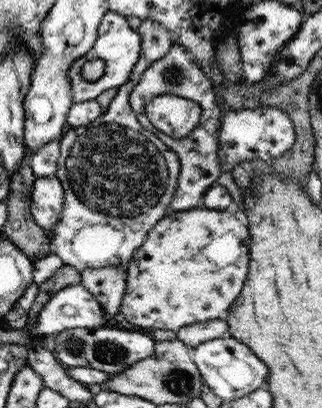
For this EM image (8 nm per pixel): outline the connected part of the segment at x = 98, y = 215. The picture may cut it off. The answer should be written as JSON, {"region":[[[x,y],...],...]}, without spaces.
{"region":[[[145,19],[136,30],[141,37],[142,52],[127,82],[118,88],[116,97],[105,107],[96,121],[82,127],[67,128],[60,139],[60,157],[55,176],[61,181],[65,202],[60,221],[52,232],[47,232],[51,251],[65,265],[83,272],[86,268],[105,268],[122,264],[127,266],[136,250],[141,248],[149,231],[165,215],[177,191],[181,161],[160,138],[144,129],[130,107],[130,94],[142,74],[158,58],[163,58],[172,48],[172,37],[166,26],[153,19]]]}

